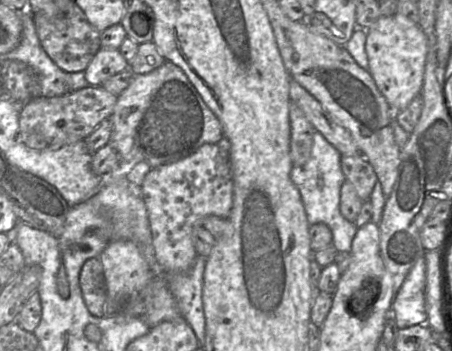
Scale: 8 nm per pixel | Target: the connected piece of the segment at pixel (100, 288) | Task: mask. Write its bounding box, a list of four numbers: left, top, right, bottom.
[80,258,107,317]

